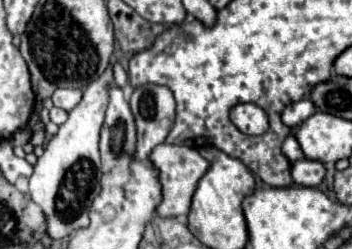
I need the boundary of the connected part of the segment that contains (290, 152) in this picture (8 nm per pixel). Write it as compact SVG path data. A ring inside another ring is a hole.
M294 135L286 137L286 141L282 145L282 153L288 157L290 163L294 163L294 161L298 161L298 159L304 157L304 153L302 153L302 149L300 149L300 145L298 145L298 141L296 141Z

